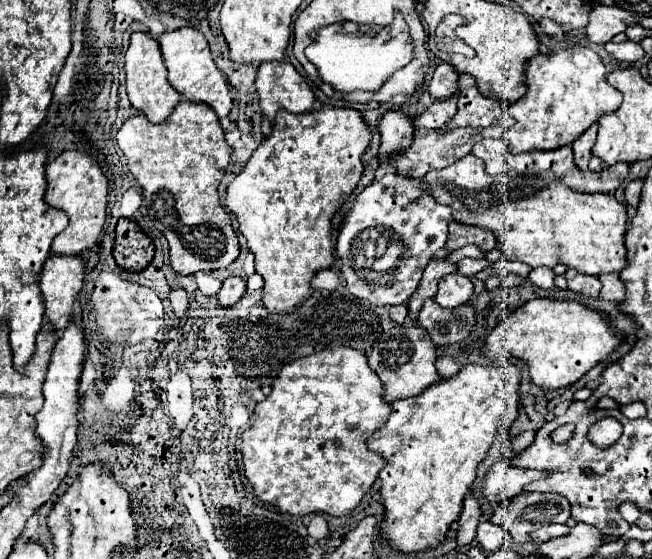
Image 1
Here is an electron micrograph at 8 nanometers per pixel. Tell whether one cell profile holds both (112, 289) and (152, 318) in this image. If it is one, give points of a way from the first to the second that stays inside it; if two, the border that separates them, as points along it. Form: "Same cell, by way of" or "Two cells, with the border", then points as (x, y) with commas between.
Same cell, by way of (144, 314)

